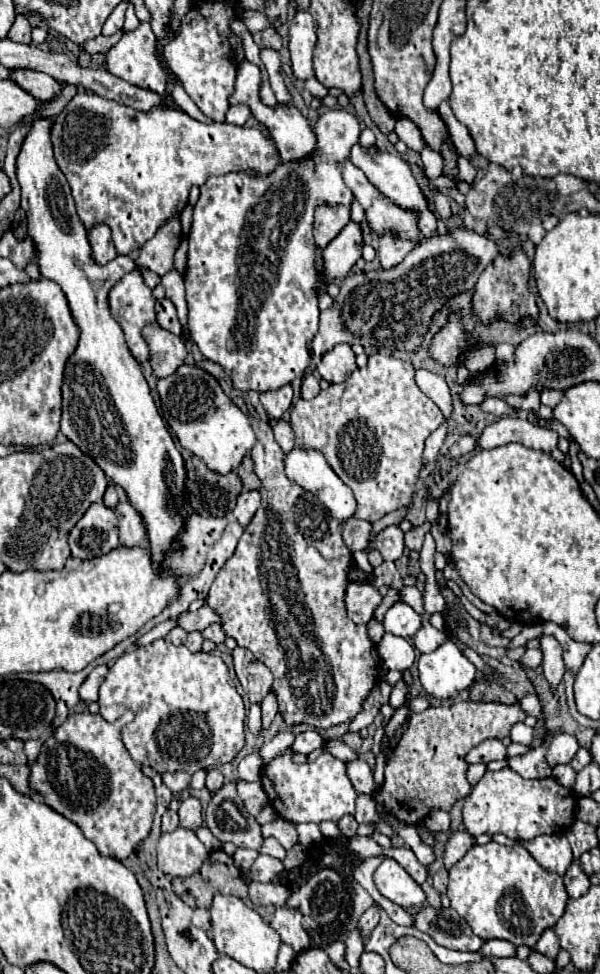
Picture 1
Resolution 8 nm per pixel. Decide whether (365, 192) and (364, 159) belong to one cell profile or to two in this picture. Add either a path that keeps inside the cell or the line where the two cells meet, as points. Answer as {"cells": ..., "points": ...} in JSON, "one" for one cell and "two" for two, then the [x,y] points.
{"cells":"two","points":[[349,159],[354,166],[362,170],[366,178],[386,198],[389,198],[396,206],[399,206],[399,209],[415,214],[420,237]]}

